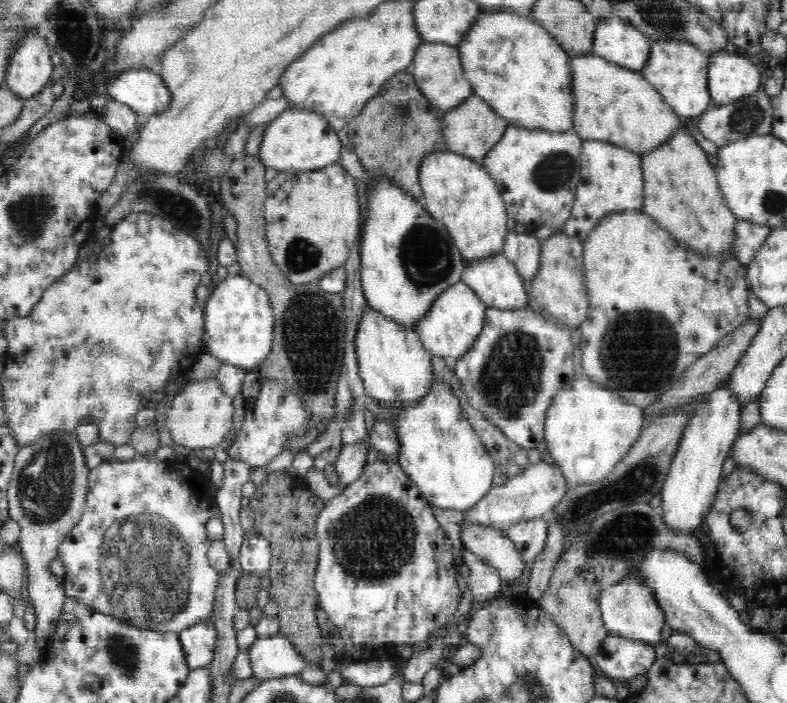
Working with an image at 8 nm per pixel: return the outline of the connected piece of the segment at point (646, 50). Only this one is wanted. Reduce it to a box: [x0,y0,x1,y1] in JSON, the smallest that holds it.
[591,19,652,72]

